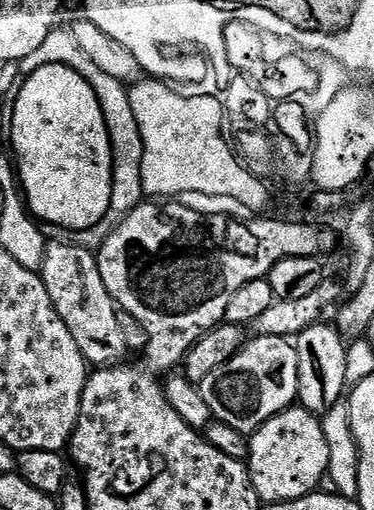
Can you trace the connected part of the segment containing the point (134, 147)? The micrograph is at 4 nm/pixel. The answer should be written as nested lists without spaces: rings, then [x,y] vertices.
[[[57,27],[53,29],[50,35],[46,35],[46,40],[42,43],[42,47],[38,47],[38,51],[33,51],[30,55],[26,55],[26,59],[19,61],[18,69],[21,74],[27,75],[38,71],[38,67],[46,67],[47,65],[70,67],[74,71],[78,71],[78,75],[82,75],[82,79],[86,79],[86,83],[90,83],[90,87],[94,87],[94,95],[98,95],[98,103],[102,107],[102,115],[106,119],[106,127],[110,135],[112,194],[110,195],[110,207],[106,211],[106,215],[94,227],[83,231],[73,231],[57,225],[45,224],[43,226],[44,235],[49,242],[70,243],[83,249],[96,251],[103,245],[105,239],[130,215],[130,211],[137,209],[145,200],[142,131],[139,130],[137,116],[134,115],[130,103],[129,86],[125,82],[106,75],[106,71],[101,71],[95,65],[94,59],[89,59],[86,56],[86,51],[82,51],[82,47],[78,47],[78,39],[74,39],[71,28]]]

